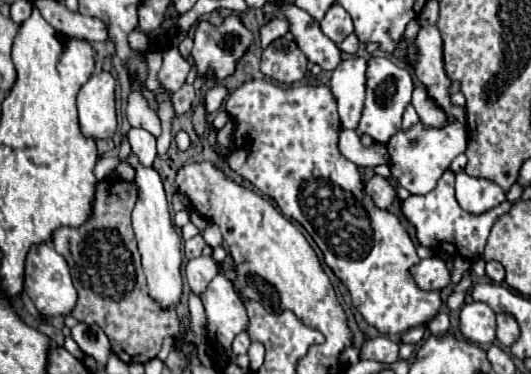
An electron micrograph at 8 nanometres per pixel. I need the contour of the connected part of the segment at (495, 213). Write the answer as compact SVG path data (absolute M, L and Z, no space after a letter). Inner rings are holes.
M447 169L437 187L433 191L429 191L427 195L409 195L407 199L401 201L401 213L407 217L407 221L417 229L417 241L433 251L441 251L445 255L453 255L453 257L463 257L463 259L479 259L483 253L483 247L487 243L489 231L495 225L495 221L505 215L511 209L511 203L503 201L501 205L497 205L495 209L481 213L481 215L471 215L465 213L457 199L455 199L455 173L451 169Z

